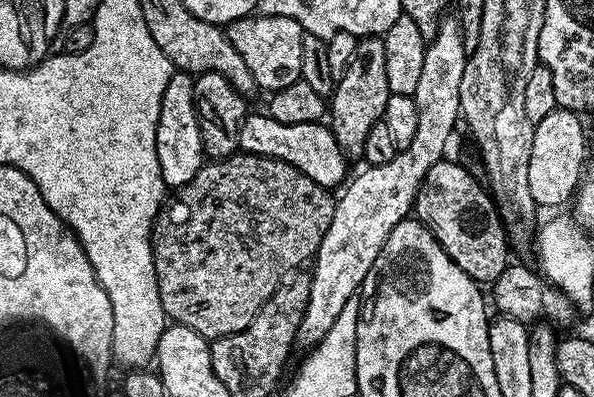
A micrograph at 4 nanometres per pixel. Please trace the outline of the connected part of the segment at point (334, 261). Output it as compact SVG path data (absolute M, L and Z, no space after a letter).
M456 18L442 19L435 38L425 46L423 70L419 77L419 86L415 86L412 96L417 107L417 129L415 138L411 138L411 146L398 150L391 162L383 162L383 166L369 166L353 181L350 179L344 185L345 193L338 195L335 200L335 214L331 218L331 226L327 226L327 234L323 234L323 242L319 246L311 267L311 294L307 302L307 310L303 322L297 331L297 344L312 346L325 337L327 330L335 324L335 318L343 314L343 306L347 306L360 293L371 266L375 266L375 258L379 258L379 250L383 250L383 242L387 242L387 234L395 230L399 221L406 219L414 211L417 203L417 191L431 166L446 155L445 147L449 144L449 135L453 127L459 124L461 116L461 95L459 86L463 82L463 70L467 53L463 46L463 34Z

